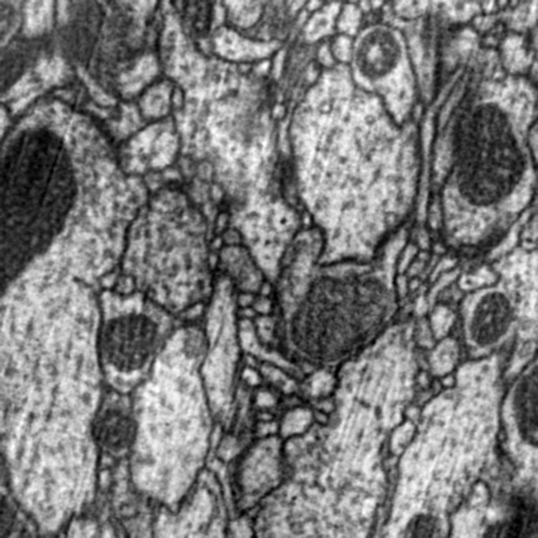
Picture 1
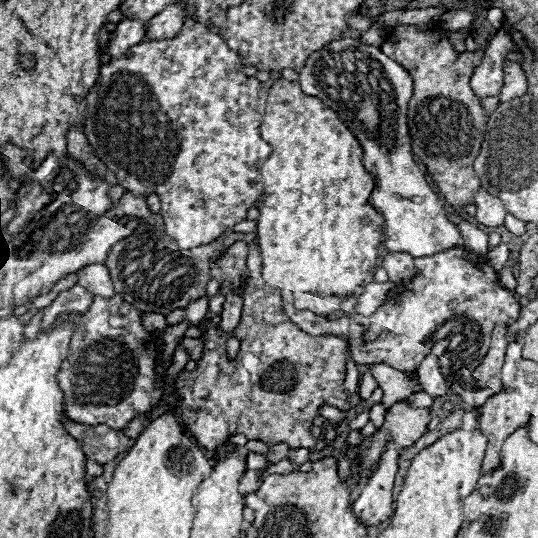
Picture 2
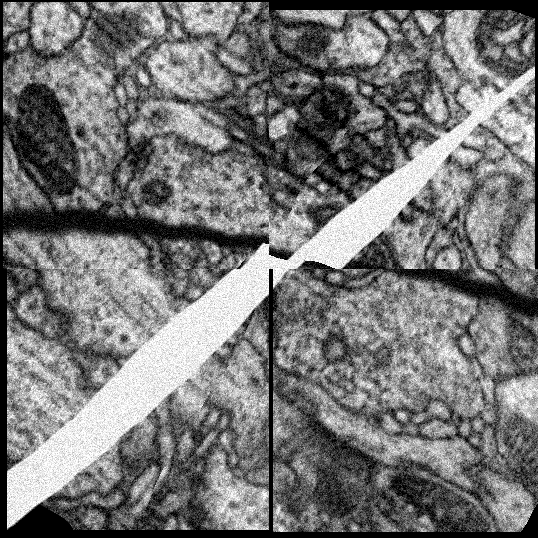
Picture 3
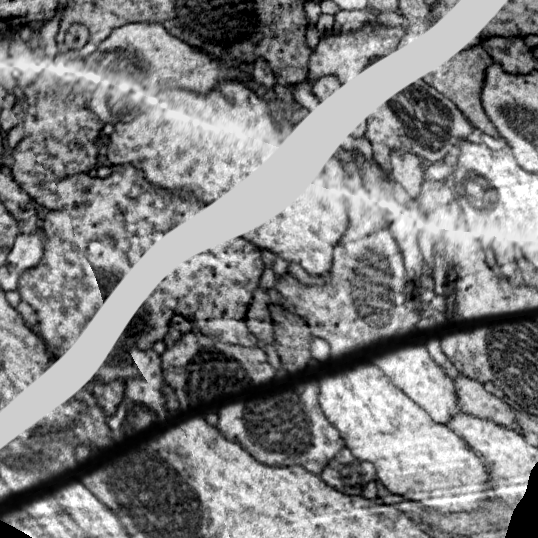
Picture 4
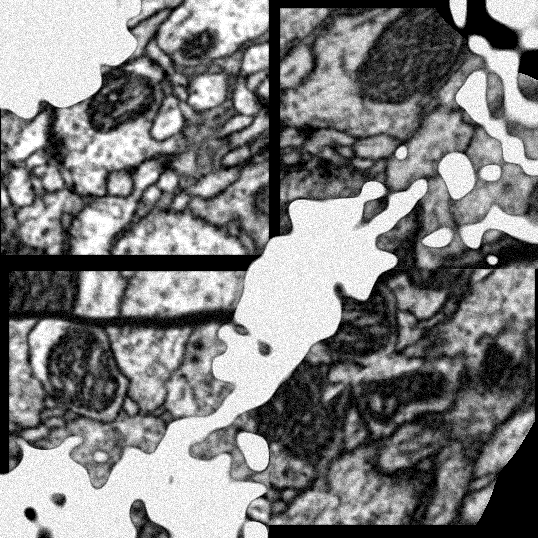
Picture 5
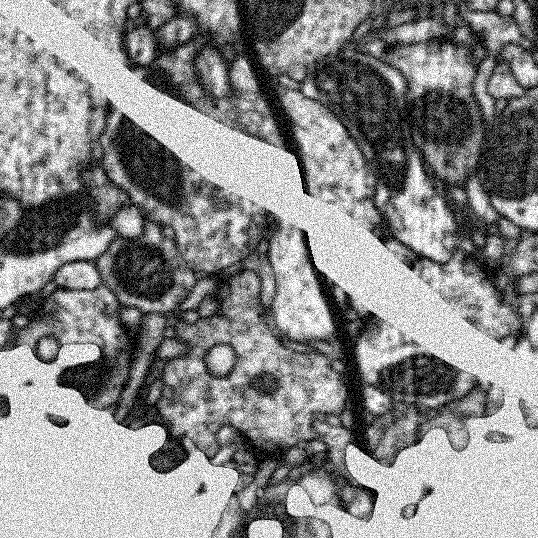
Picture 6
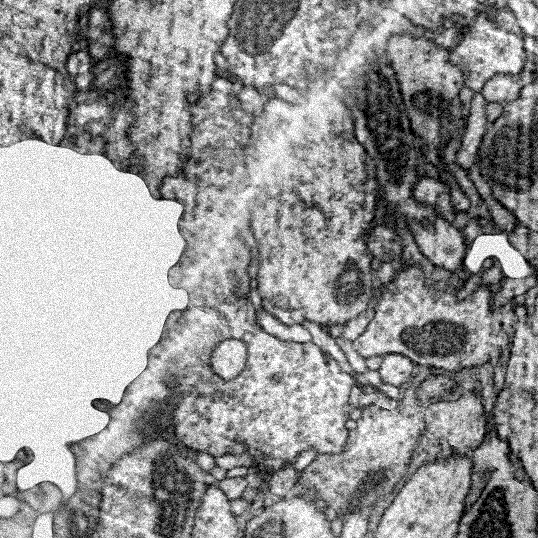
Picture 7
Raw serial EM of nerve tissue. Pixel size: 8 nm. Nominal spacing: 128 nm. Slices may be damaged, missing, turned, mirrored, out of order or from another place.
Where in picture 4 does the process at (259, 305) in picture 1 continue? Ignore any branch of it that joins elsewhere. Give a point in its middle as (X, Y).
(320, 349)

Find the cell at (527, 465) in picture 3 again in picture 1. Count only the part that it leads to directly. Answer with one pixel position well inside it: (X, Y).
(309, 534)

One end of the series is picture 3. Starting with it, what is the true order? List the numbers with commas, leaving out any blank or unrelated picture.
3, 7, 6, 2, 5, 4, 1

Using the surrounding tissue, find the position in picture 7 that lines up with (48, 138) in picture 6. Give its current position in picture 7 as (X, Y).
(19, 130)

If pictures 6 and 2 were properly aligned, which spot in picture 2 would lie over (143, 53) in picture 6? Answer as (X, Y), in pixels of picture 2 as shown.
(105, 60)

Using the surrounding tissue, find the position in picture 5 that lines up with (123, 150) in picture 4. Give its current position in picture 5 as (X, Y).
(145, 391)

